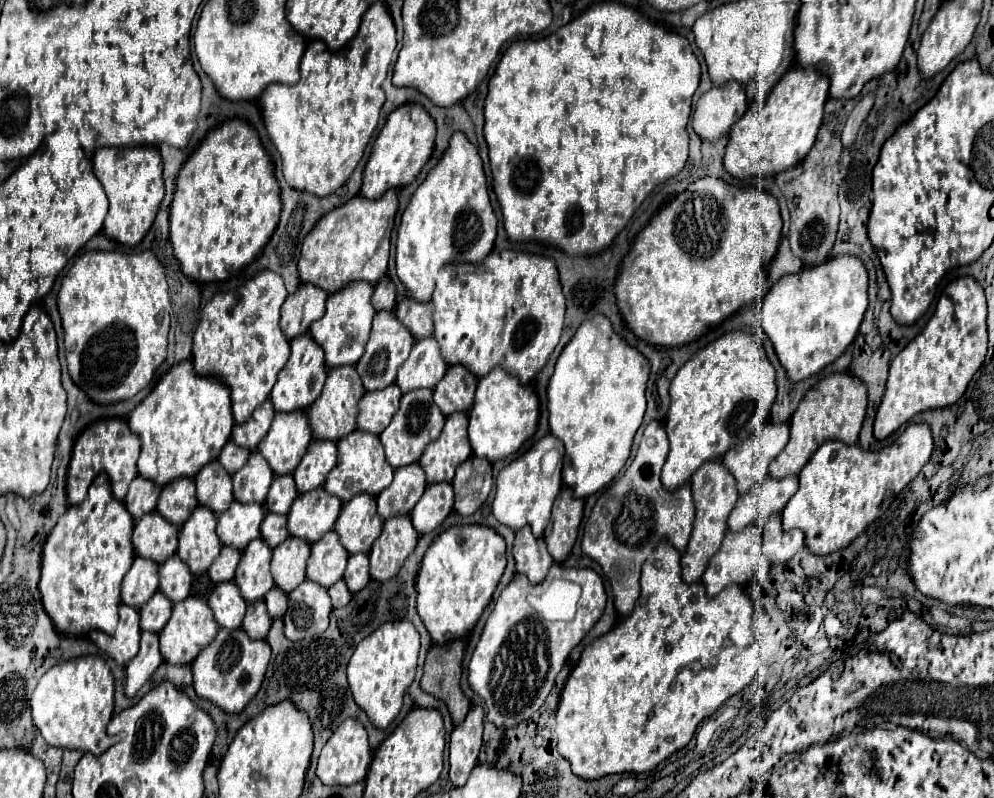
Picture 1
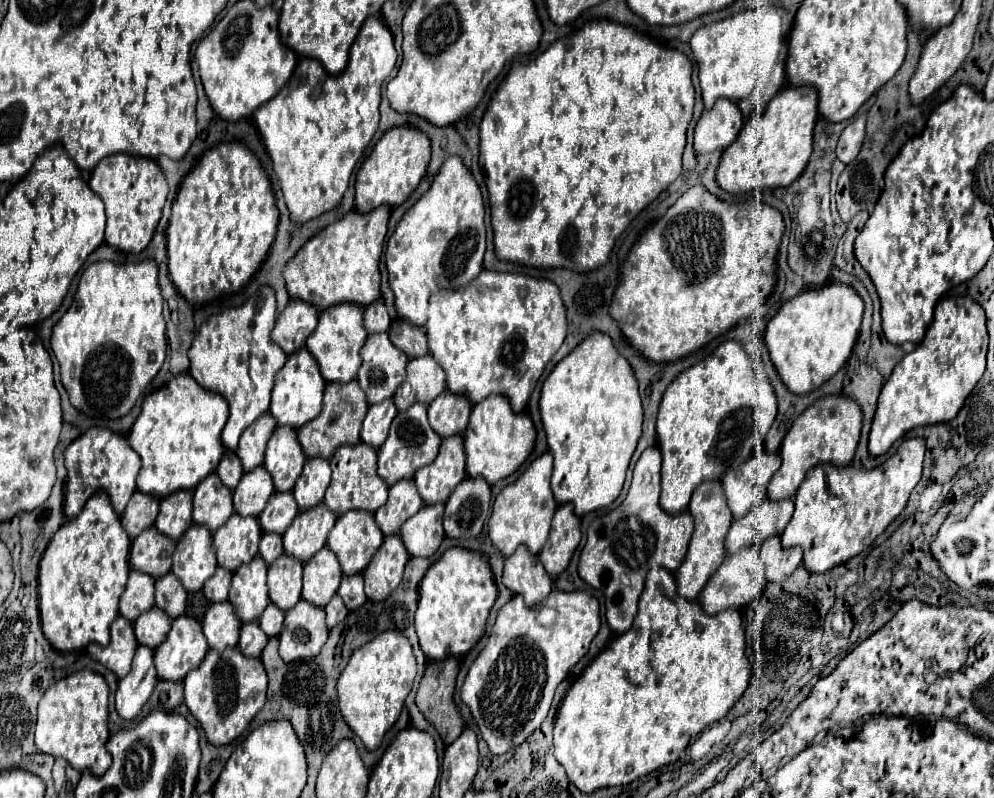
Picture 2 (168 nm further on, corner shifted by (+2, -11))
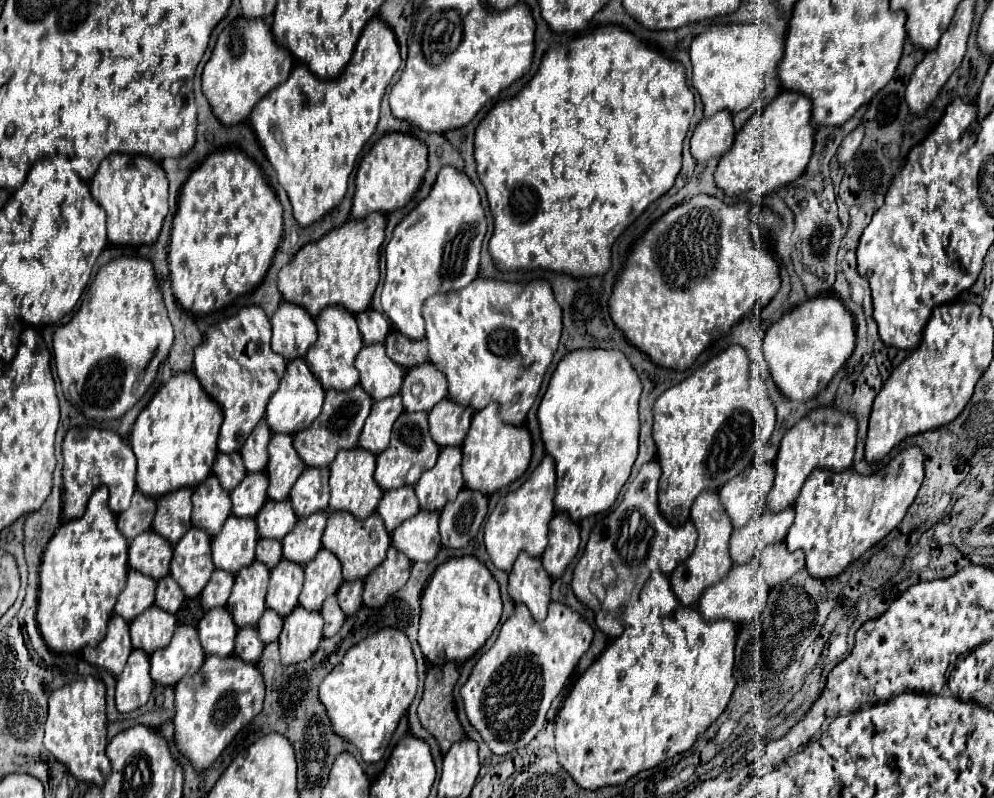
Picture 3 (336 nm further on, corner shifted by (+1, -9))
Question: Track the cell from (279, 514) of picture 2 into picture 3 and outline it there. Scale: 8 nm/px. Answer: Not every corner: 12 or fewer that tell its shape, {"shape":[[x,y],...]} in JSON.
{"shape":[[269,499],[255,521],[261,539],[283,541],[297,515],[287,499]]}

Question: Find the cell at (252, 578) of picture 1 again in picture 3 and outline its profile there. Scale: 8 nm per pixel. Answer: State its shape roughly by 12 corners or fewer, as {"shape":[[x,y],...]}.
{"shape":[[259,561],[235,575],[227,609],[235,625],[257,627],[269,569]]}

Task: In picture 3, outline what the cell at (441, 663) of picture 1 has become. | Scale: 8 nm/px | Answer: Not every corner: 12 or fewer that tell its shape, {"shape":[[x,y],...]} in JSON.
{"shape":[[455,663],[429,669],[419,721],[441,753],[465,739],[455,707]]}

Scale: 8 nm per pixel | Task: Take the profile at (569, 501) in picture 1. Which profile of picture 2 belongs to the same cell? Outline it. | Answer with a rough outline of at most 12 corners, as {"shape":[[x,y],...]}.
{"shape":[[570,503],[556,509],[550,537],[538,553],[558,577],[580,543],[580,519]]}

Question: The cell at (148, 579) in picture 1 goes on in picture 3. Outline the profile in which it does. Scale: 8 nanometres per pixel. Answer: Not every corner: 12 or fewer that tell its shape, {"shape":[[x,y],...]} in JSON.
{"shape":[[131,569],[115,613],[125,621],[155,601],[155,581]]}

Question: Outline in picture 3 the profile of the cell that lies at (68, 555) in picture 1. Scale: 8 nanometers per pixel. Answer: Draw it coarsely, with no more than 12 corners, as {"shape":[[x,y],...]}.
{"shape":[[99,487],[41,561],[37,627],[95,647],[127,581],[127,539]]}

